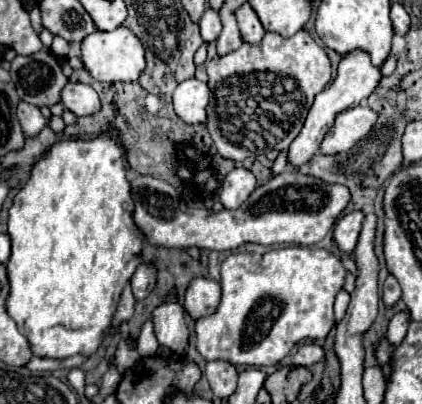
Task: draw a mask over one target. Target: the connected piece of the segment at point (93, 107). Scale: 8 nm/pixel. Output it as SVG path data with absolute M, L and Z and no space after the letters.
M67 83L61 91L61 103L75 115L91 115L99 109L99 97L91 85Z

